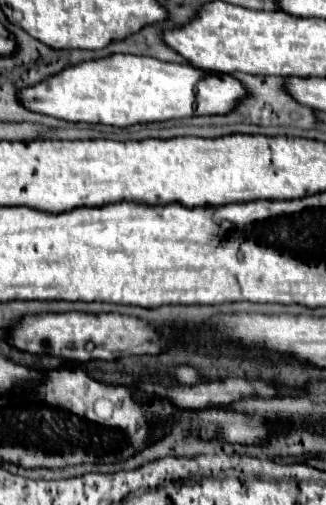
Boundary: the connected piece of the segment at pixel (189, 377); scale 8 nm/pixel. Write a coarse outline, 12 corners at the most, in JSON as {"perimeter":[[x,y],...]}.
{"perimeter":[[189,365],[177,367],[175,377],[181,385],[199,383],[197,371]]}

